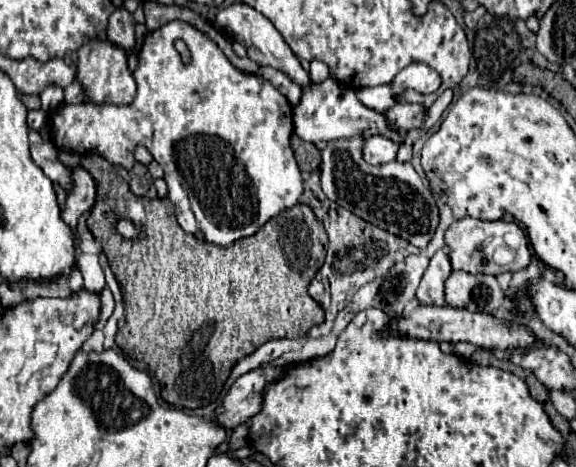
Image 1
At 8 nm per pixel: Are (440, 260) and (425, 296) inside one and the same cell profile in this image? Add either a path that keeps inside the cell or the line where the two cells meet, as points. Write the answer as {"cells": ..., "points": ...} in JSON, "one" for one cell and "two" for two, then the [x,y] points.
{"cells":"one","points":[[433,266],[424,293]]}

